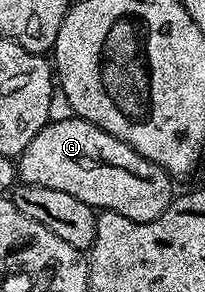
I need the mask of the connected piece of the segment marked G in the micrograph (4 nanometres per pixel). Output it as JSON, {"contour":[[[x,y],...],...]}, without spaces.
{"contour":[[[77,117],[47,123],[22,150],[16,166],[22,183],[60,189],[60,193],[68,193],[76,201],[84,201],[84,205],[98,211],[115,211],[137,223],[160,217],[176,195],[170,184],[172,177],[163,167],[148,161],[112,133]]]}

